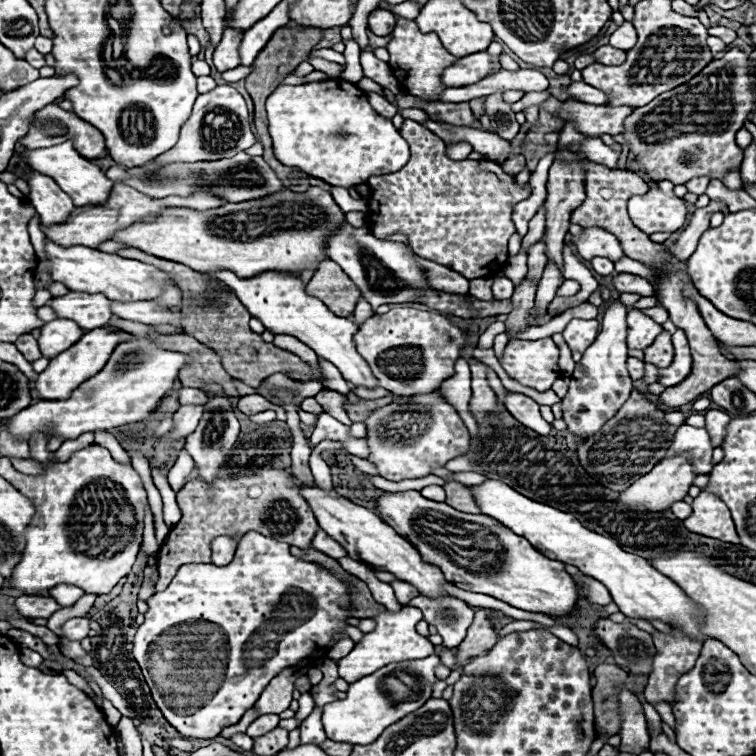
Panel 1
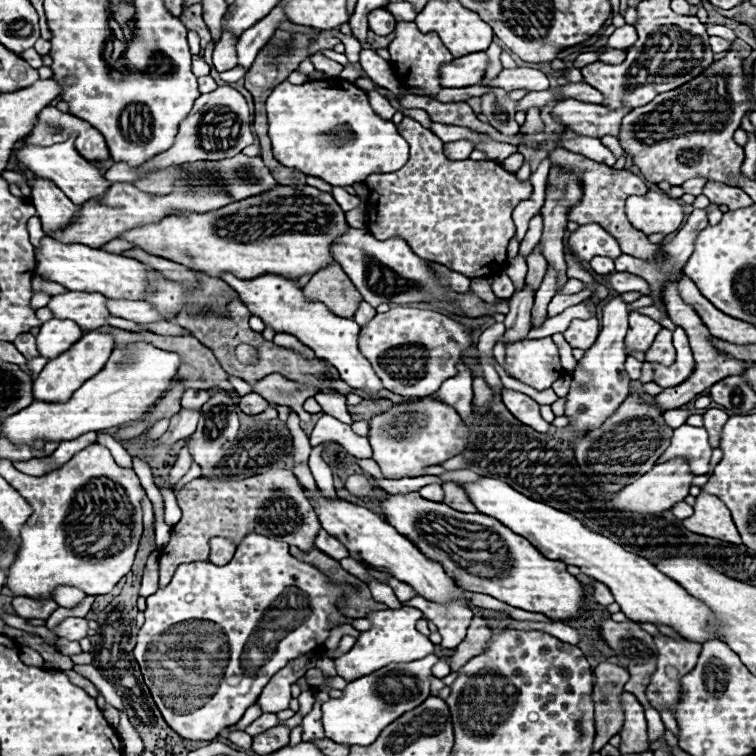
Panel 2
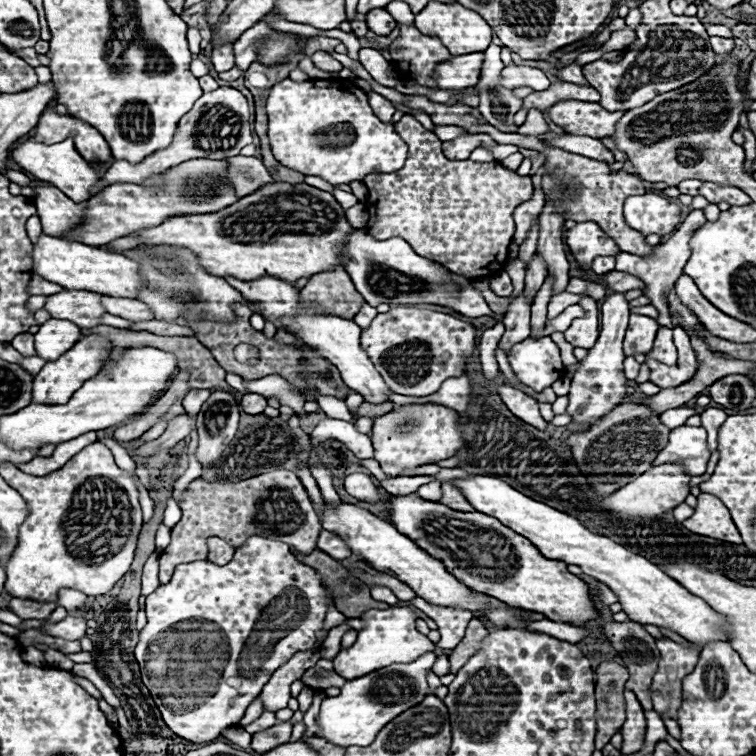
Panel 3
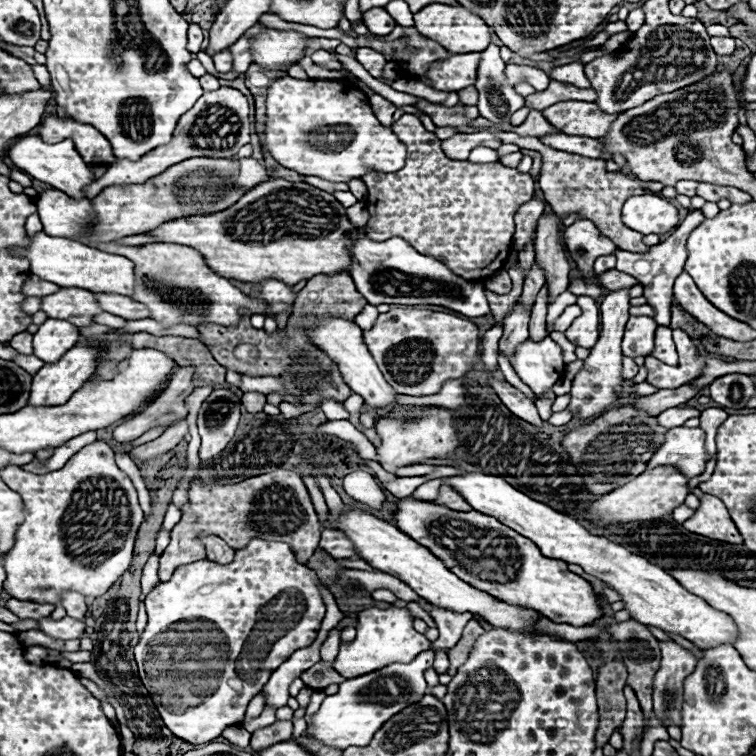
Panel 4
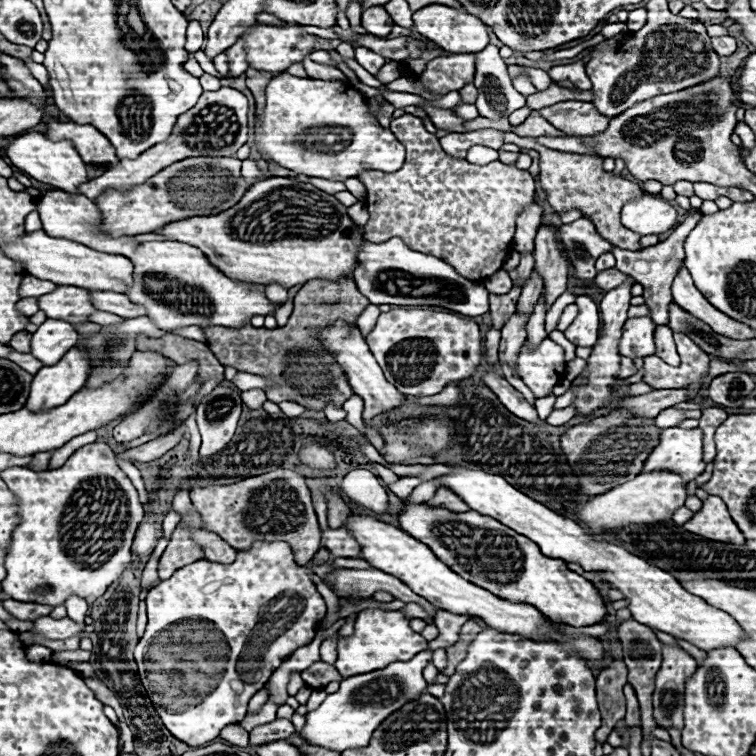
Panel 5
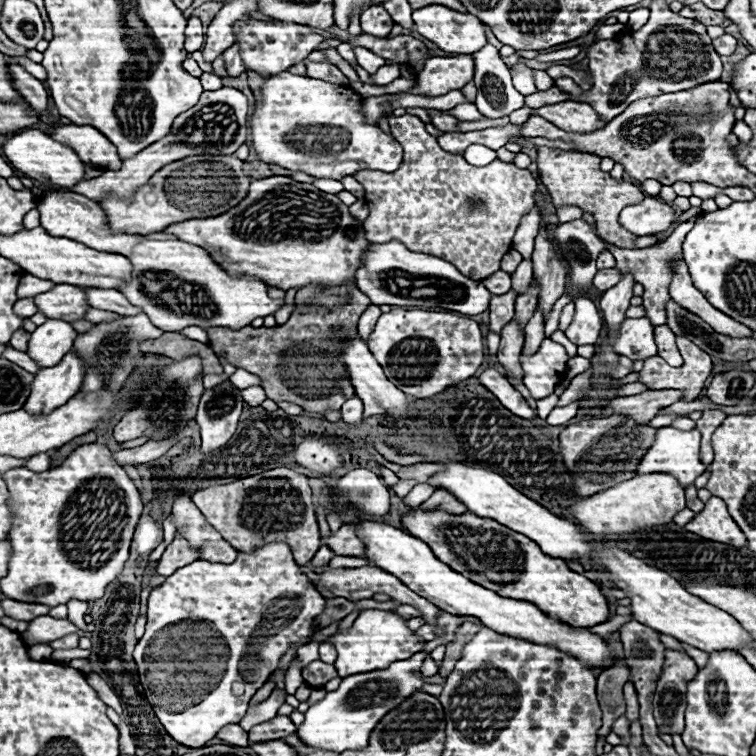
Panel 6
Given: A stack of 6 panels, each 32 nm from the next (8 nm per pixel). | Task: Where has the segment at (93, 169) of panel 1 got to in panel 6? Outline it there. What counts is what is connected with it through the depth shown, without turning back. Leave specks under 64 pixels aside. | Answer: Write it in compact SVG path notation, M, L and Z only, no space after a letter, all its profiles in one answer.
M30 128L30 130L22 130L8 136L2 150L6 158L10 160L10 164L28 178L34 178L40 182L52 182L66 190L70 190L70 186L76 186L78 182L84 180L84 162L78 158L78 154L68 144L56 142L40 130Z

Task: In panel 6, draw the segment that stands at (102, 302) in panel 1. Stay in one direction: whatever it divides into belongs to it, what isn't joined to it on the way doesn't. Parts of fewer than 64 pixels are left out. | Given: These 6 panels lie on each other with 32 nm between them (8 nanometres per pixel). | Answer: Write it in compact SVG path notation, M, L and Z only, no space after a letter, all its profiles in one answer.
M58 284L50 292L34 296L34 302L38 310L46 314L46 318L62 318L66 322L84 320L86 312L90 310L82 288L70 284Z

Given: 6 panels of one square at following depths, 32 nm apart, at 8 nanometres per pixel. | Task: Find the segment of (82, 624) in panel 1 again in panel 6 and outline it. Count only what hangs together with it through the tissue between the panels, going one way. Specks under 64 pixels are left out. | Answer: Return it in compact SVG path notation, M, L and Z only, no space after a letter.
M38 616L38 618L30 620L30 628L26 630L28 644L58 640L58 638L64 638L66 634L76 634L76 632L80 632L80 628L76 624L72 624L68 618L56 620L50 616L42 616L42 618Z

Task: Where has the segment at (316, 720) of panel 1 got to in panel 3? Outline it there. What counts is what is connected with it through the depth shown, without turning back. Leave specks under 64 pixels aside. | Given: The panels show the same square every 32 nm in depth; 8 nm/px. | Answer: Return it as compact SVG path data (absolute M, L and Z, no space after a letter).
M316 694L314 696L314 702L310 706L310 710L304 714L304 726L306 726L306 732L304 732L304 738L310 738L310 736L318 736L318 710L320 710L320 702L322 698Z

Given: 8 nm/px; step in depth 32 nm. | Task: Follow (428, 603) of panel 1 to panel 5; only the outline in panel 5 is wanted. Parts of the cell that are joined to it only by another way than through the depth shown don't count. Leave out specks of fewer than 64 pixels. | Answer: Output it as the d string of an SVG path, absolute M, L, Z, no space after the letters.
M436 610L434 612L434 624L440 630L440 636L430 642L430 650L436 648L446 648L452 646L458 640L458 630L470 620L468 614L450 614L446 610Z

